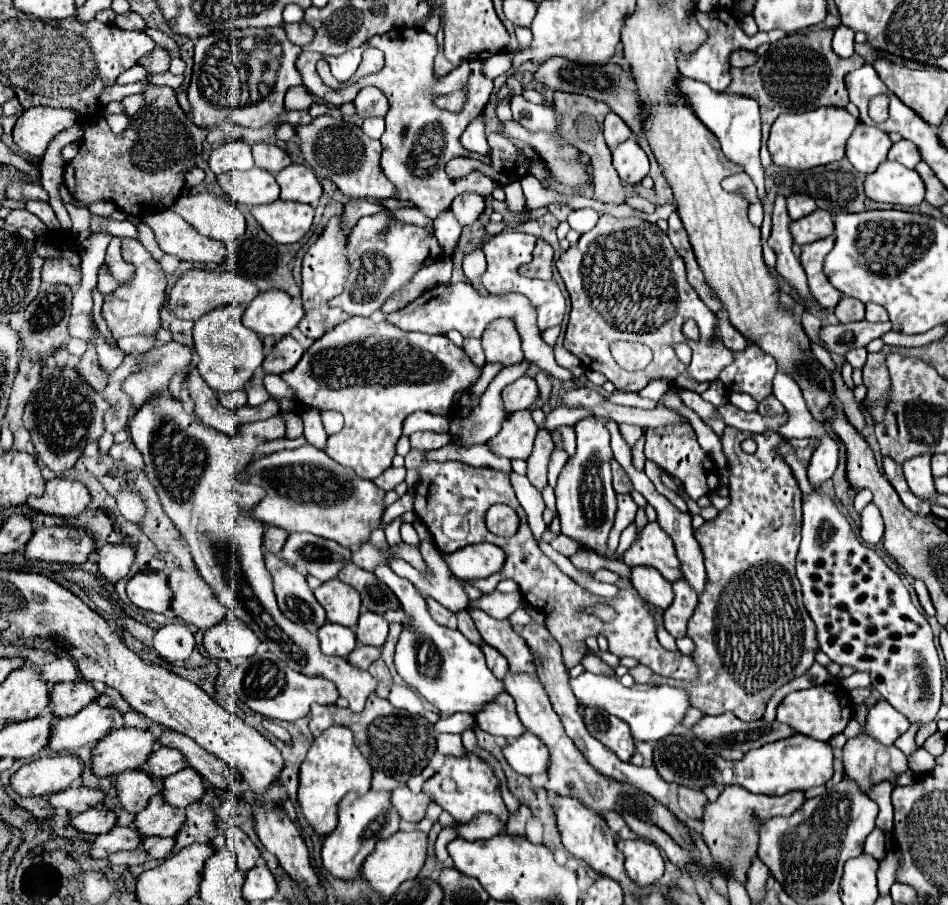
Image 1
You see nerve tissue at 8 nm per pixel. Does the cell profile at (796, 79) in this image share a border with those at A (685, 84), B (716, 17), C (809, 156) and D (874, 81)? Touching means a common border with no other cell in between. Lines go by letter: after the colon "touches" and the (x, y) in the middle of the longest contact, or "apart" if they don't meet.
A: touches (745, 96)
B: touches (730, 78)
C: touches (815, 109)
D: touches (846, 76)

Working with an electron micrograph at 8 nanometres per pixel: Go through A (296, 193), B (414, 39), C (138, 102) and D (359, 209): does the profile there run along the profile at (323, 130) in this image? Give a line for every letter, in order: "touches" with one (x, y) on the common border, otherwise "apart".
A: touches (312, 169)
B: touches (384, 172)
C: apart
D: touches (363, 198)

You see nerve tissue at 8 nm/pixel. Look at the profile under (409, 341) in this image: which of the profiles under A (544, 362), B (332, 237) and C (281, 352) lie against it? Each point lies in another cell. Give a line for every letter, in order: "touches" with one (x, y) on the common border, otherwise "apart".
A: touches (413, 330)
B: touches (326, 332)
C: touches (295, 365)

